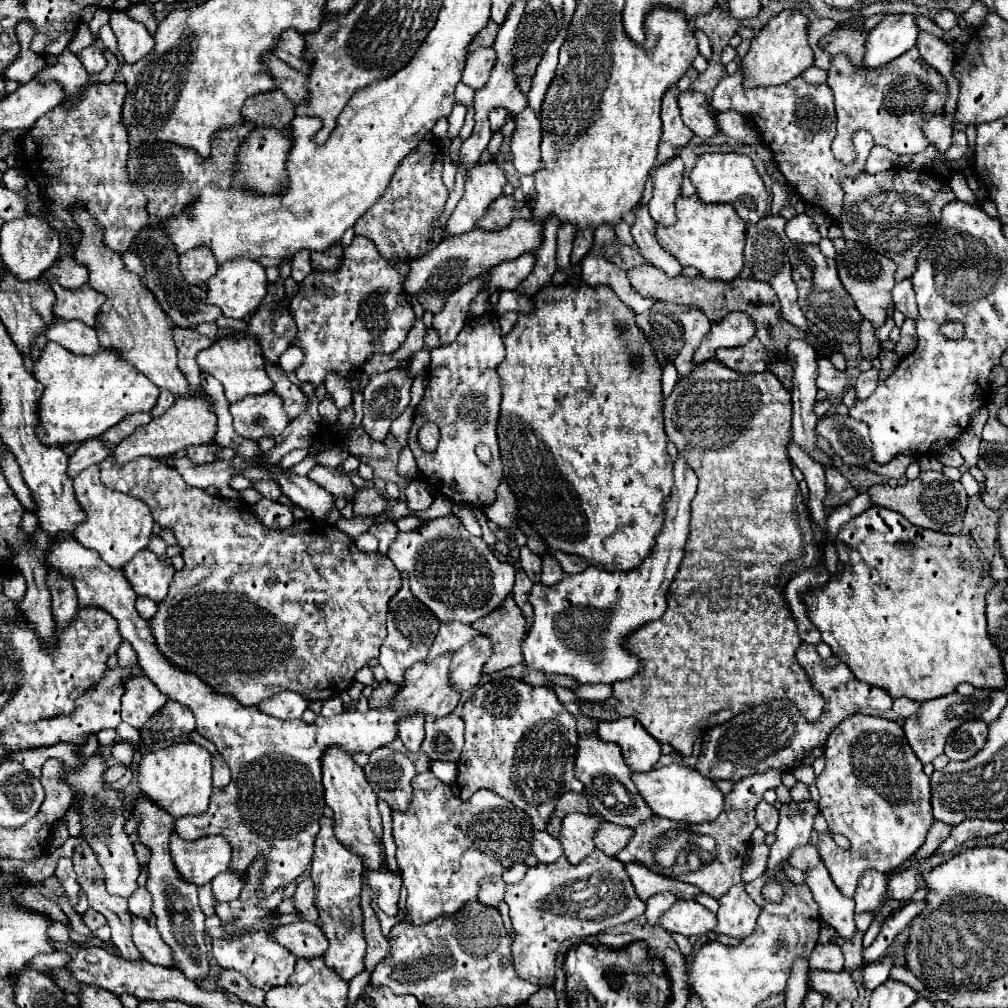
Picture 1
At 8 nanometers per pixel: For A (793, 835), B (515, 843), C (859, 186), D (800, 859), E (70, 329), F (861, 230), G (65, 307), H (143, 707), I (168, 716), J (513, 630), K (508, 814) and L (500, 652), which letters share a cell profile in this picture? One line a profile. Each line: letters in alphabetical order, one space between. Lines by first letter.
A
B K
C F
D
E
G
H
I
J L

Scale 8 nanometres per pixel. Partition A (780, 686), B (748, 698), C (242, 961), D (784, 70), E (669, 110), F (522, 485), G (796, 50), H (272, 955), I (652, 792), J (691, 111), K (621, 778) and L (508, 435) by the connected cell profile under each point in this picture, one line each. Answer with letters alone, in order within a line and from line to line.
A B
C H
D G
E
F L
I
J
K

